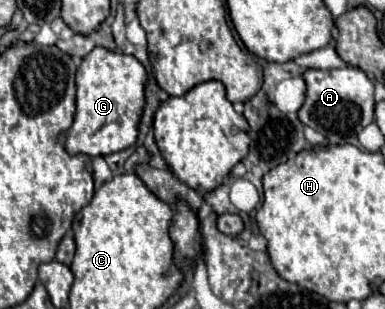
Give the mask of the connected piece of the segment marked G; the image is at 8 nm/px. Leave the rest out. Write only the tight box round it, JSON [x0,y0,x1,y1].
[66,48,146,156]

